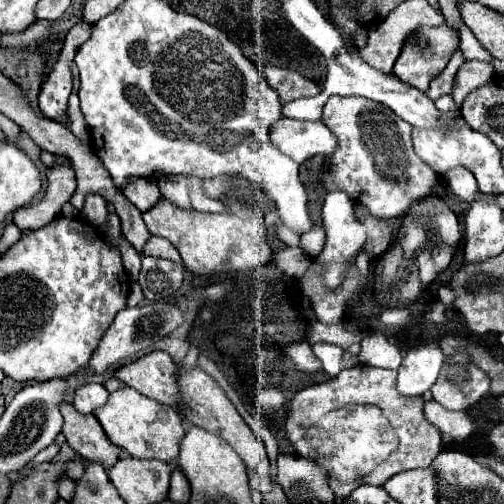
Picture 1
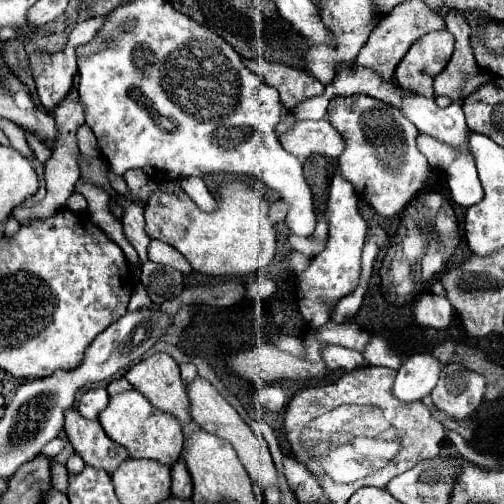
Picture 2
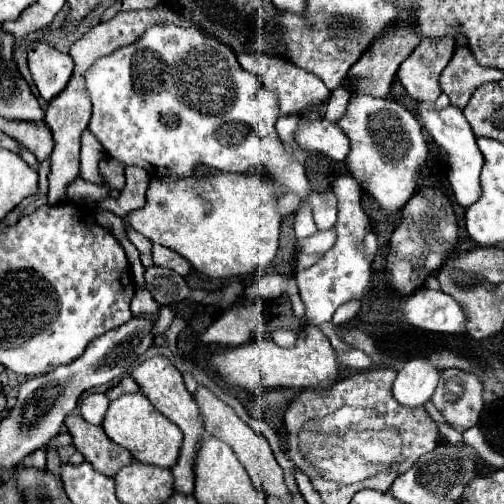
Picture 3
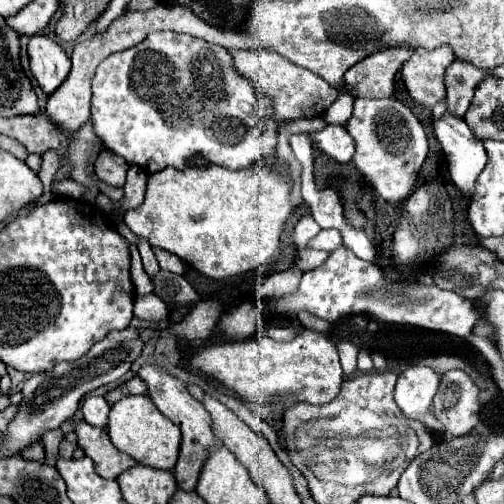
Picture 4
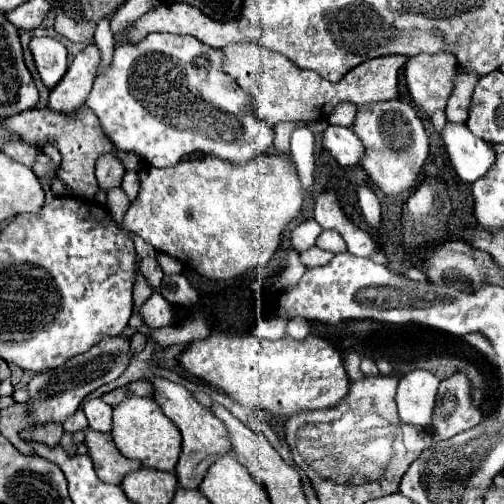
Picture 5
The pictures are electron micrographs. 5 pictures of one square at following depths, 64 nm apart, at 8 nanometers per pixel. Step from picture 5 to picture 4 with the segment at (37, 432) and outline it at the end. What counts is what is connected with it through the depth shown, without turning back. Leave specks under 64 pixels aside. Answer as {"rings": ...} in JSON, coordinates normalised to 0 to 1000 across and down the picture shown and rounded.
{"rings":[[[107,853],[107,857],[91,857],[87,869],[83,869],[83,881],[91,889],[91,917],[99,925],[111,925],[111,913],[115,913],[115,885],[123,877],[123,853]]]}

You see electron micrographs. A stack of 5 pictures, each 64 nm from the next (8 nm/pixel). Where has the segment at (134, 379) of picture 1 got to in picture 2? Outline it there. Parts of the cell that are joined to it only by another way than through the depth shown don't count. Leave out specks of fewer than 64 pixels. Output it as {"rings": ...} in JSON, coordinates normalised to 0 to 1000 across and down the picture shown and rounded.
{"rings":[[[302,702],[266,722],[246,750],[310,810],[345,821],[361,841],[381,833],[373,817],[373,782],[357,754],[357,730],[333,702]]]}

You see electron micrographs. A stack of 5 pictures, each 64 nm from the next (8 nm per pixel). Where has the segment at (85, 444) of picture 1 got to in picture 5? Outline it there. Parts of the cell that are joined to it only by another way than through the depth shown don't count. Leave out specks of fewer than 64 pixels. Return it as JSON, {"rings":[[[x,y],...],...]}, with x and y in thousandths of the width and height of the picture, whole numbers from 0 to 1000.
{"rings":[[[171,849],[167,881],[175,885],[175,905],[187,917],[194,948],[214,960],[238,960],[254,937],[282,925],[274,913],[258,913],[242,905],[238,893],[226,885],[226,873],[218,861]]]}

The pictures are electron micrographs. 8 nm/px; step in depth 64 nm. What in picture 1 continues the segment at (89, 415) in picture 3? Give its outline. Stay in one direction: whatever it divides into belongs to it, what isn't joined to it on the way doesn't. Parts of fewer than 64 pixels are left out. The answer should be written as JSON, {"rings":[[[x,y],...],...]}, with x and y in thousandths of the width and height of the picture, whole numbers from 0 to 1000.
{"rings":[[[167,758],[147,778],[147,806],[163,821],[179,821],[179,817],[187,817],[187,810],[202,806],[210,798],[210,790],[214,790],[214,778],[202,762]]]}

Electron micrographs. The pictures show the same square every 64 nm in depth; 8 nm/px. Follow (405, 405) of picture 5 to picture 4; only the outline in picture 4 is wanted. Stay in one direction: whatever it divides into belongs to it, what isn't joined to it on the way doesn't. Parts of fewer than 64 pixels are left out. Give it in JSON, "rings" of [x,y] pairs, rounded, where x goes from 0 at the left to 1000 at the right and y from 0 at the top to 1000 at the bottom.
{"rings":[[[817,722],[790,746],[782,790],[786,790],[786,802],[794,806],[794,813],[810,829],[837,833],[857,853],[877,857],[881,845],[853,817],[857,790],[869,774],[869,762],[873,762],[873,746],[857,730]]]}

